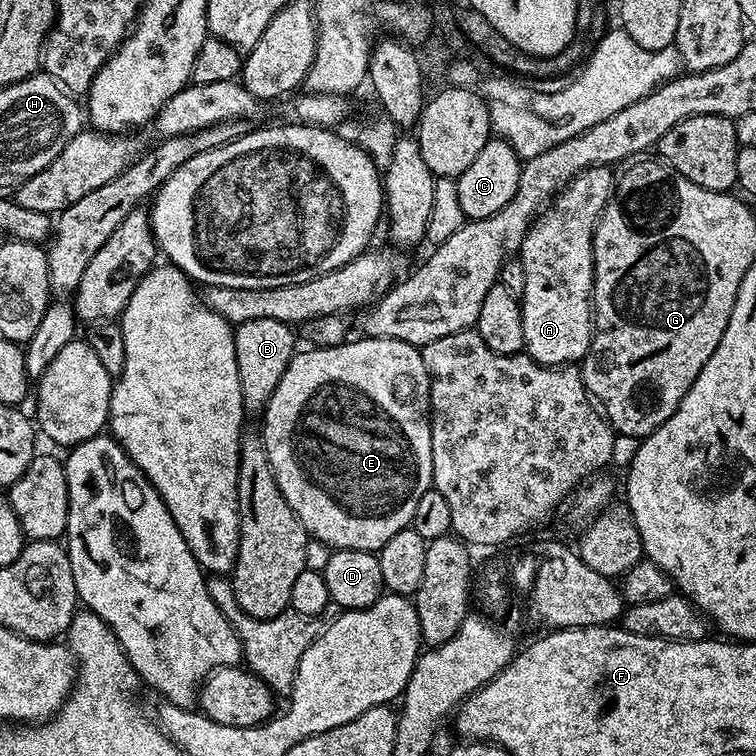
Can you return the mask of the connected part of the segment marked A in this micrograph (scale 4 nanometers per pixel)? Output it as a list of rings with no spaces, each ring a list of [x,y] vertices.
[[[611,167],[588,168],[579,172],[564,189],[556,193],[552,203],[537,215],[526,234],[518,259],[526,272],[526,286],[520,300],[524,352],[540,364],[572,366],[583,361],[592,341],[594,313],[592,310],[592,282],[596,279],[592,239],[602,210],[612,197],[614,172]]]

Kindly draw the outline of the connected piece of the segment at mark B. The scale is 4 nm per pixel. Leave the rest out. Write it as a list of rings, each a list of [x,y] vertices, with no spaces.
[[[253,318],[234,328],[234,354],[238,358],[238,382],[242,386],[242,402],[245,413],[263,413],[270,402],[286,366],[290,366],[293,356],[298,351],[293,325],[278,322],[274,318]]]

